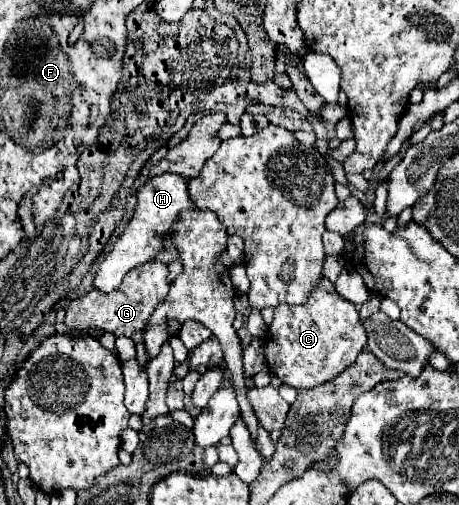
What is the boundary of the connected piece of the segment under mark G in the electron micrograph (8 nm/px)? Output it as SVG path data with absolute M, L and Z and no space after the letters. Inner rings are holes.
M149 261L143 267L137 267L135 271L131 271L131 275L127 275L127 279L123 279L123 283L111 291L111 293L103 293L103 291L89 291L85 297L79 297L75 301L71 301L67 305L67 317L65 317L65 325L71 329L103 329L105 333L113 333L115 337L129 337L135 343L145 343L143 341L143 331L147 327L147 321L153 313L153 309L157 305L161 305L169 293L171 281L167 279L169 275L169 267L163 261Z

